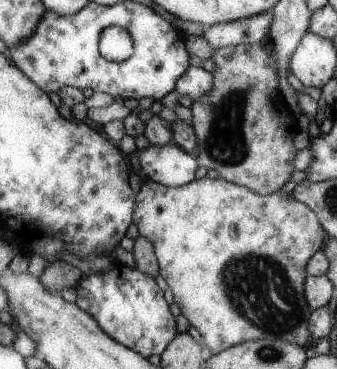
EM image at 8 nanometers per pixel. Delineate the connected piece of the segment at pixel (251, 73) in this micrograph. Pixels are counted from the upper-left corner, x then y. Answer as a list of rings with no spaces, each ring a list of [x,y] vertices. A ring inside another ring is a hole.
[[[258,44],[216,48],[211,58],[216,63],[214,87],[210,93],[206,93],[206,97],[194,99],[191,106],[192,125],[198,141],[197,161],[208,170],[214,169],[220,178],[246,186],[246,189],[251,189],[254,193],[276,193],[290,181],[294,171],[292,161],[296,155],[296,149],[292,145],[292,124],[296,119],[292,119],[286,103],[280,97],[276,63],[264,47]],[[286,117],[292,119],[290,125],[286,125]]]

